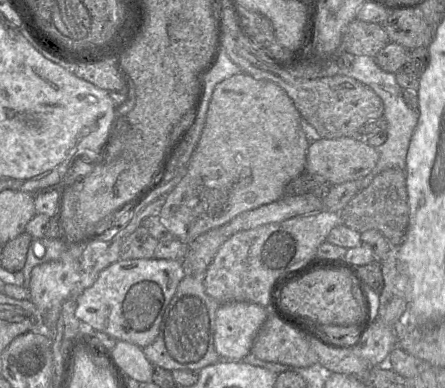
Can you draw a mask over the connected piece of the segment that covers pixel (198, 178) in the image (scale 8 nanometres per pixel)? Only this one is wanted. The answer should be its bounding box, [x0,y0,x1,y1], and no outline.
[159,72,310,245]

